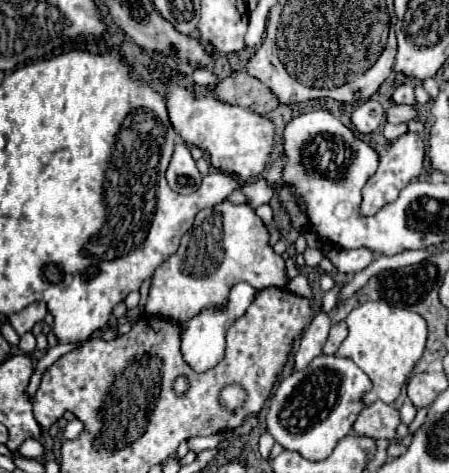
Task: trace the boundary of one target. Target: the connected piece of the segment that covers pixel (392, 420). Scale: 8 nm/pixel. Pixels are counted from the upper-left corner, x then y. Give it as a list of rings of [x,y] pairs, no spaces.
[[[374,402],[366,406],[354,422],[354,432],[370,438],[396,438],[396,426],[400,424],[400,414],[394,406],[384,402]]]

